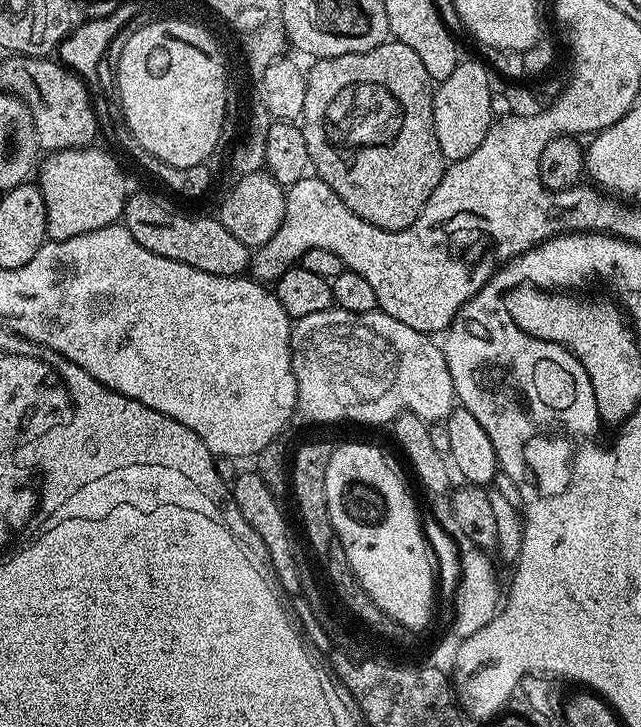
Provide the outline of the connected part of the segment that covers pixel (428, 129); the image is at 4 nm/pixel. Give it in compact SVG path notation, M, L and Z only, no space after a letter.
M392 38L383 44L374 46L374 50L331 56L325 60L317 59L313 64L316 65L310 70L308 68L306 72L305 106L302 115L306 146L312 159L311 171L319 176L322 182L326 182L326 186L330 186L330 190L334 190L334 194L338 194L338 198L342 198L342 202L346 202L346 206L350 206L350 210L354 210L354 214L358 214L358 218L391 232L397 232L410 226L414 222L414 218L418 218L422 214L422 206L426 206L426 202L430 202L430 194L434 194L434 190L442 182L446 167L442 146L438 146L438 134L434 134L434 106L432 105L434 82L430 78L430 74L426 74L426 66L422 66L422 58L418 58L418 54L414 54L414 50L410 50L410 46Z

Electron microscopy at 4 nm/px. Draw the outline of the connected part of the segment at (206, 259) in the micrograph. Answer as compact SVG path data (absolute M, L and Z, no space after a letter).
M133 191L129 195L122 223L134 234L134 242L146 246L162 258L194 266L194 270L206 270L206 274L219 276L243 276L250 268L250 248L244 245L219 218L208 216L187 216L160 200L155 200L148 192Z

